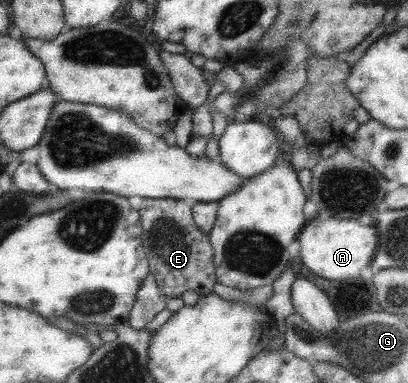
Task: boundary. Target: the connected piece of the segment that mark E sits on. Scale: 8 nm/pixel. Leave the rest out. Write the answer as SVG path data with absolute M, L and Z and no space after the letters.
M144 199L139 209L141 239L149 260L150 274L156 279L158 288L170 299L181 297L186 290L194 290L199 296L213 292L217 283L213 248L206 232L202 232L193 221L192 206L176 199Z

